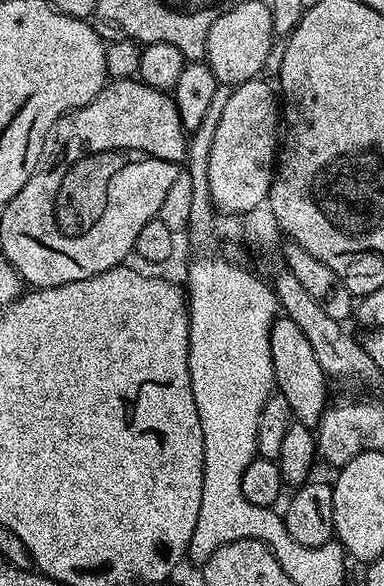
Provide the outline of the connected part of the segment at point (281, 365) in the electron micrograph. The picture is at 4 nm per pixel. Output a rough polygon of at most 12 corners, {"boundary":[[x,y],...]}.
{"boundary":[[278,316],[269,338],[276,392],[316,427],[330,382],[311,342]]}

